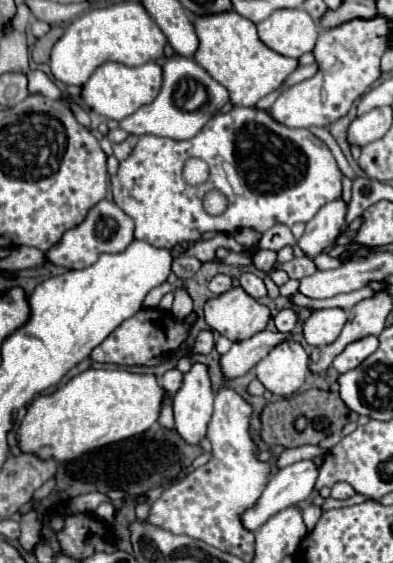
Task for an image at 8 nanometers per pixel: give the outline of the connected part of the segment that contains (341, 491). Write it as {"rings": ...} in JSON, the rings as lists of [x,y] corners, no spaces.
{"rings":[[[338,482],[338,484],[332,486],[332,498],[336,498],[336,500],[344,500],[344,498],[350,498],[354,494],[356,494],[354,488],[346,482]]]}

